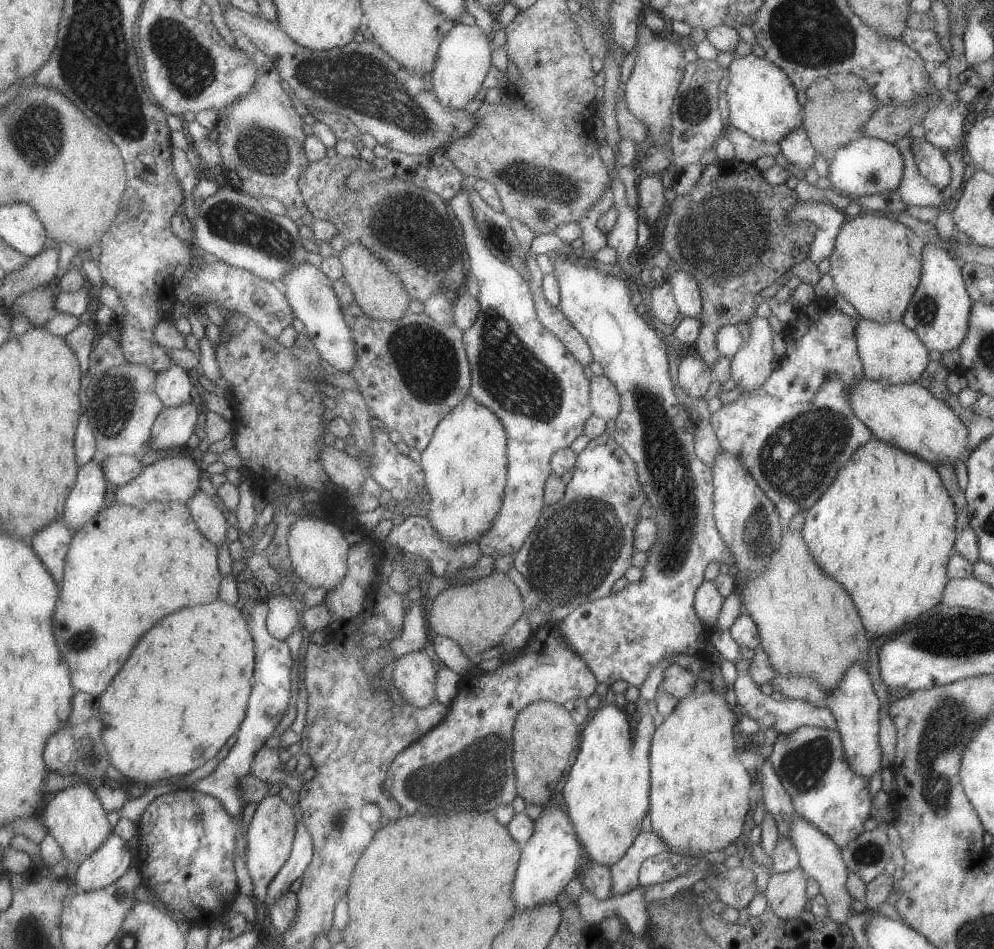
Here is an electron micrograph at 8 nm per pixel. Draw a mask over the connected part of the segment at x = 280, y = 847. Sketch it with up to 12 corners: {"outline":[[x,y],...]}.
{"outline":[[268,794],[248,829],[253,894],[266,900],[290,858],[294,810]]}

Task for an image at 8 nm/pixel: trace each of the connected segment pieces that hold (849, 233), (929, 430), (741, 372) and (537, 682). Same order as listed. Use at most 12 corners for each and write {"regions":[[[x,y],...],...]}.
{"regions":[[[894,216],[848,217],[829,256],[862,319],[901,321],[926,242]],[[864,378],[853,413],[928,461],[966,460],[968,427],[918,383]],[[754,316],[751,336],[731,359],[743,393],[772,374],[776,360],[768,319]],[[562,621],[464,674],[446,718],[392,761],[403,815],[518,796],[513,728],[534,701],[588,699]]]}

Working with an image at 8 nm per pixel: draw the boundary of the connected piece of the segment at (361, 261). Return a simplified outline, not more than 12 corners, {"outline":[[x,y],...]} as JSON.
{"outline":[[362,243],[339,254],[358,306],[401,319],[411,298],[399,276]]}

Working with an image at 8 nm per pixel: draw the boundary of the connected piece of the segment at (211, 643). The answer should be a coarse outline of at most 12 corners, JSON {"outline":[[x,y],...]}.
{"outline":[[238,604],[156,622],[98,697],[111,764],[168,783],[246,716]]}

